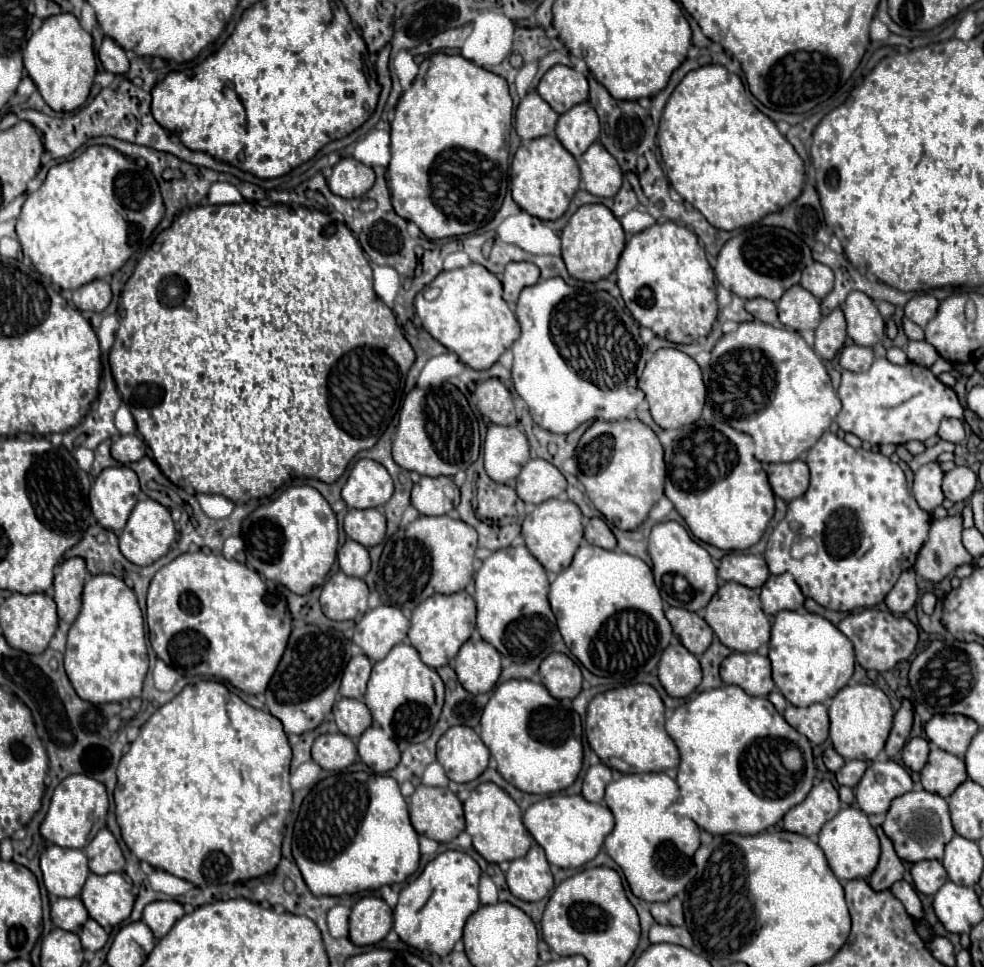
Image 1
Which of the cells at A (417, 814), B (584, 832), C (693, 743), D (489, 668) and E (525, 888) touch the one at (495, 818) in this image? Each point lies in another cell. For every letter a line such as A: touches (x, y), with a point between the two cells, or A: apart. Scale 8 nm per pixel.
A: touches (463, 815)
B: touches (526, 828)
C: apart
D: apart
E: touches (522, 856)

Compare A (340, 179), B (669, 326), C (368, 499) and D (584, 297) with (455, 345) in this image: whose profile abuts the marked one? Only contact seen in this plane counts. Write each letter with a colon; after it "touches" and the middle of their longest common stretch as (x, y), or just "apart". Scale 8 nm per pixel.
A: apart
B: apart
C: apart
D: touches (519, 328)

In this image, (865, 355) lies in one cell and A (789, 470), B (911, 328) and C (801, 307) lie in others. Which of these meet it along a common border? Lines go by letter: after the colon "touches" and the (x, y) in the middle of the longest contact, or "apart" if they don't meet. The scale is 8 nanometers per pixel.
A: apart
B: apart
C: apart

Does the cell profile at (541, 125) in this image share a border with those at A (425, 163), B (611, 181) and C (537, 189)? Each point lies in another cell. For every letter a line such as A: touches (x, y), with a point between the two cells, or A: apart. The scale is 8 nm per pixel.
A: touches (513, 120)
B: apart
C: touches (538, 137)

